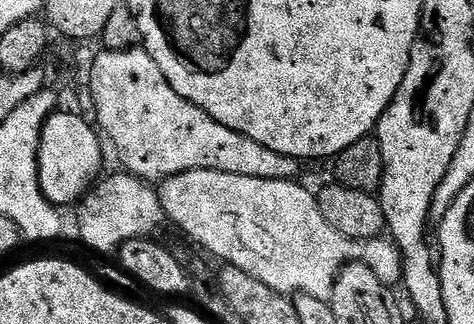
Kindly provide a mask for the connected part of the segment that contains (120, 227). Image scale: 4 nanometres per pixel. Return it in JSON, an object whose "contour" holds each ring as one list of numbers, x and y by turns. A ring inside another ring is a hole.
{"contour":[[127,170,117,173,117,176,105,175,75,209,80,240,96,252,115,253,131,240,155,237,155,232,166,224,159,191,149,181,140,180]]}

